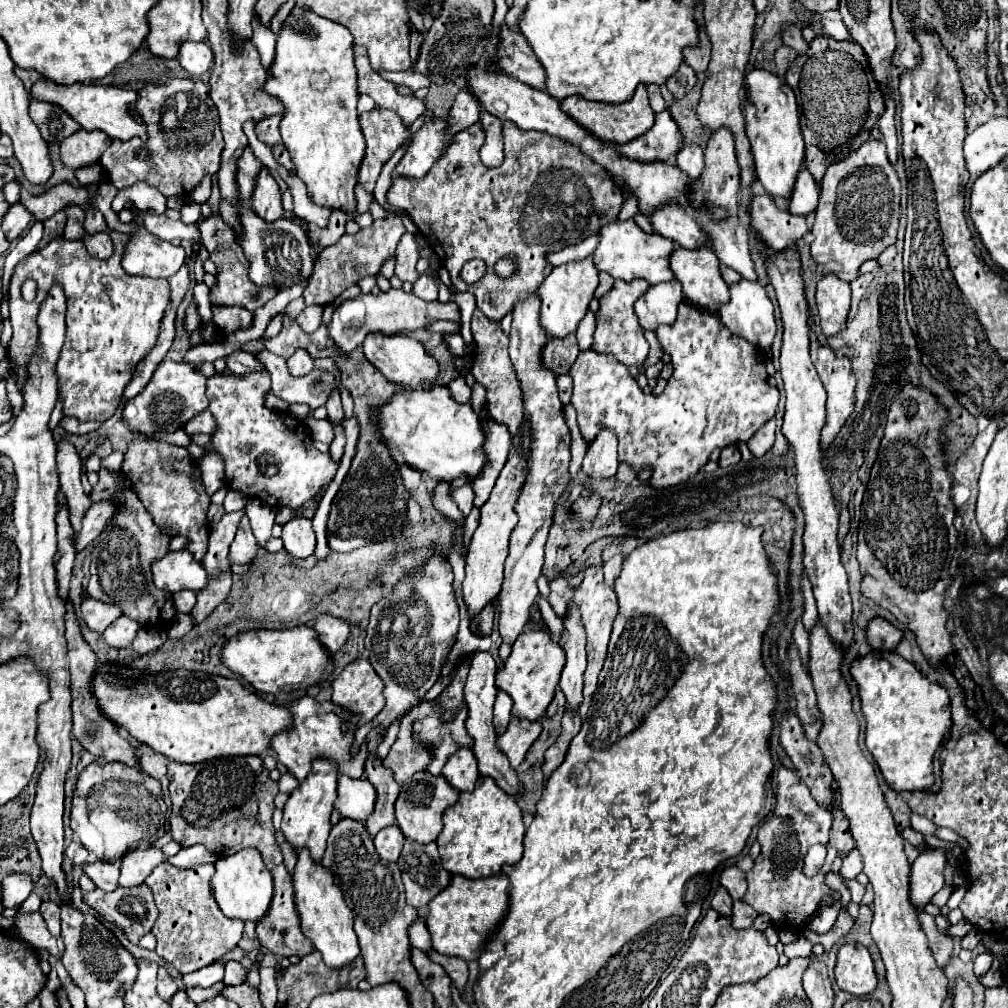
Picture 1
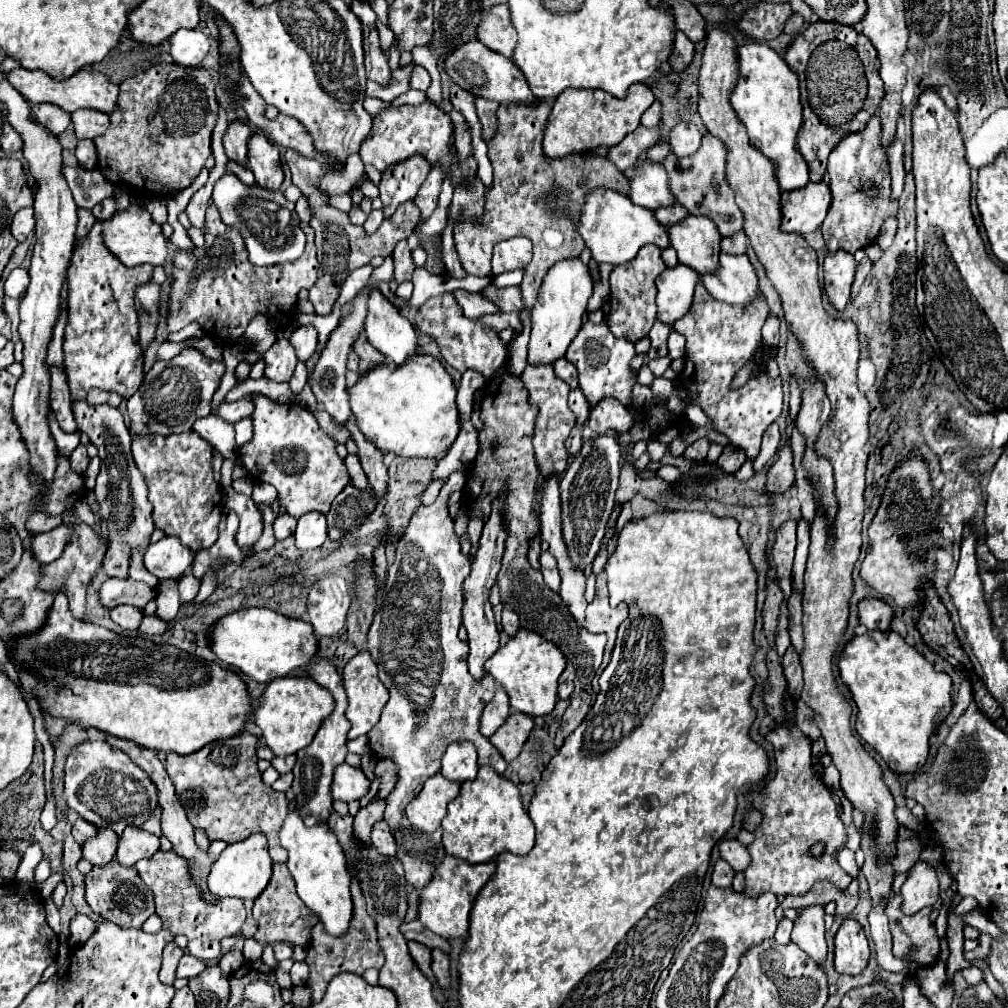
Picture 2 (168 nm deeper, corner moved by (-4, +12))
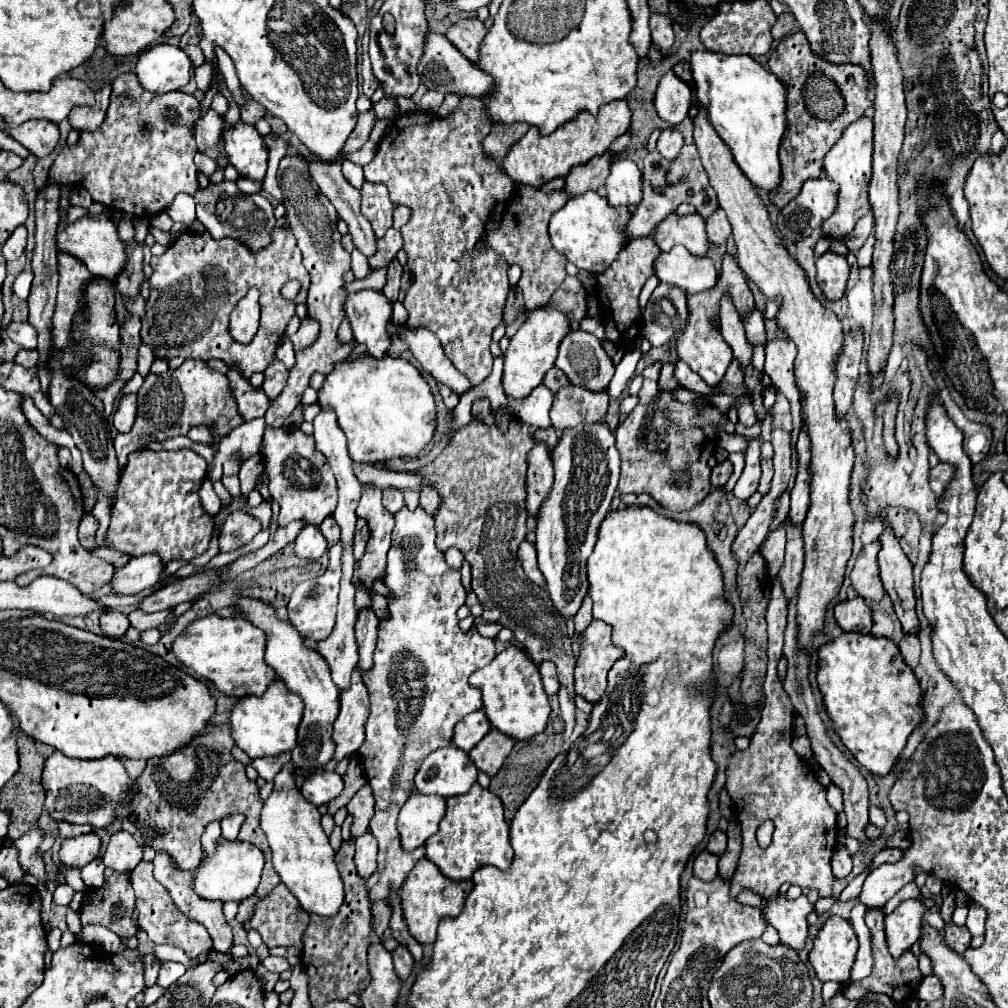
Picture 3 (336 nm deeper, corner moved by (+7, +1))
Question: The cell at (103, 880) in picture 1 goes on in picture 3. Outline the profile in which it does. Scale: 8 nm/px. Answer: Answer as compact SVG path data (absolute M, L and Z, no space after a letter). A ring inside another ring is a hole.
M95 832L81 834L77 838L65 838L59 850L59 860L69 868L83 868L99 854L101 840Z

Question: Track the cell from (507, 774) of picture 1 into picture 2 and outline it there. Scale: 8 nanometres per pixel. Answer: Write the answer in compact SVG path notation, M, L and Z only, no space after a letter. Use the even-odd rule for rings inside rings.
M500 495L500 499L496 499L496 503L492 503L492 513L488 517L488 521L484 523L482 529L482 537L478 541L478 549L476 553L470 557L470 575L468 579L464 579L464 607L462 607L462 621L464 627L468 631L468 645L470 645L470 657L468 657L468 669L472 673L472 677L476 681L486 677L484 671L484 663L498 651L500 645L500 633L496 629L496 621L494 621L494 613L492 613L492 605L488 601L490 597L490 589L496 583L496 575L500 571L500 559L504 553L504 543L508 539L508 533L504 531L504 519L500 519L500 511L502 511L502 503L504 503L504 495Z

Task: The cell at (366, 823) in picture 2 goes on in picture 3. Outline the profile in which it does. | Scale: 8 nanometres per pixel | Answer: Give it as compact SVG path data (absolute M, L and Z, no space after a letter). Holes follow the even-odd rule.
M353 838L343 842L343 848L337 852L335 862L345 884L345 902L333 918L317 918L311 914L309 928L303 934L303 962L307 962L309 974L309 996L313 1006L327 1004L331 1000L345 1000L349 994L361 994L369 982L371 974L367 968L367 950L371 944L371 902L353 864Z

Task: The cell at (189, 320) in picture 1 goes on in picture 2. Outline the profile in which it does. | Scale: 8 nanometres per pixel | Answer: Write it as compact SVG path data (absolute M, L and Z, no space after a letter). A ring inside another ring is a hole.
M214 205L206 209L206 229L208 233L202 251L178 251L174 257L168 329L174 333L196 321L210 335L218 337L224 345L236 345L238 339L242 339L248 321L258 313L266 315L272 321L278 321L280 325L292 323L298 291L304 287L310 289L316 283L318 261L312 227L302 223L302 229L308 237L304 255L292 263L274 267L256 267L248 261L240 233L222 223L220 213Z

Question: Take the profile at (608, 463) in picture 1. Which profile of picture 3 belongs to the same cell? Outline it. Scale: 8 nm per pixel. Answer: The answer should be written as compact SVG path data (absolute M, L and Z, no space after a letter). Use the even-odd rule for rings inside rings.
M565 386L555 394L549 418L555 428L573 428L579 422L597 422L603 420L609 406L609 394L587 390L585 386Z

